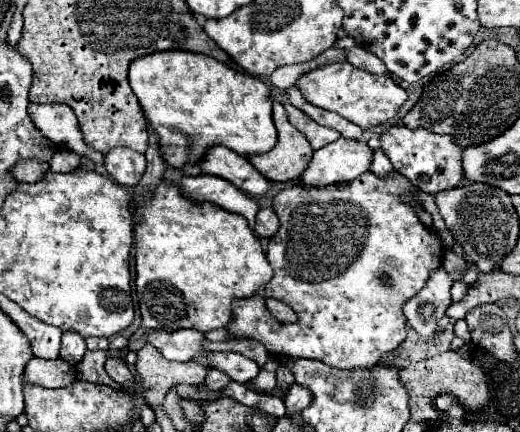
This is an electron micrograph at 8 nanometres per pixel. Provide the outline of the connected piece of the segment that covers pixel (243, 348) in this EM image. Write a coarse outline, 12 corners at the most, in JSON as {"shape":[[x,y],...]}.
{"shape":[[203,341],[205,351],[235,352],[265,367],[263,345],[243,341]]}

